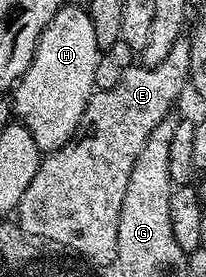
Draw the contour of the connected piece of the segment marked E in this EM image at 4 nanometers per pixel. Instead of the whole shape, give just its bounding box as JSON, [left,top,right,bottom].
[16,39,190,257]

